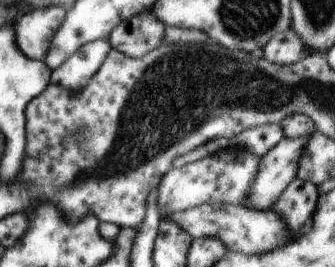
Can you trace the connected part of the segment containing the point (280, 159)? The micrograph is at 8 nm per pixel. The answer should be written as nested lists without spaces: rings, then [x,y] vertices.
[[[284,136],[268,153],[260,159],[258,173],[248,193],[248,209],[254,211],[271,210],[284,189],[297,176],[298,163],[309,137],[288,139]]]

